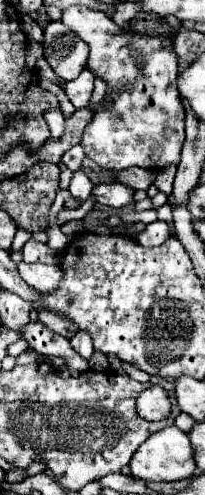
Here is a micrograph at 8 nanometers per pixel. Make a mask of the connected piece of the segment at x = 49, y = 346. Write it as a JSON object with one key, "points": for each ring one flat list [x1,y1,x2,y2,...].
{"points":[[29,322,23,328,23,338,27,338,27,342,31,342,31,348,47,358,59,356,63,358,67,368,85,372,89,368,89,364,85,360,81,360,81,356,71,348,69,340,65,336,59,336,55,332,51,332,45,324,41,322]]}

